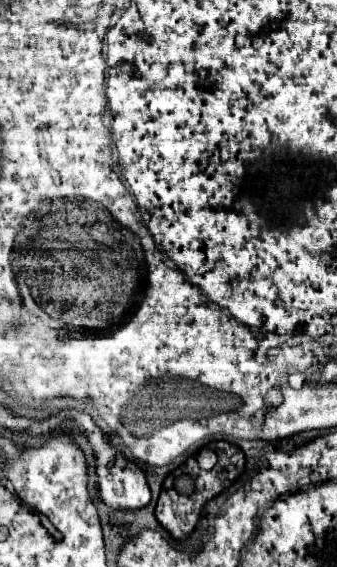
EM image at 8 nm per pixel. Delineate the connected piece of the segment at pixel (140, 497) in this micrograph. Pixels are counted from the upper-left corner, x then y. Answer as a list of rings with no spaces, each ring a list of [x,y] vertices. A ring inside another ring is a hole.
[[[117,454],[113,464],[101,468],[101,474],[98,473],[98,486],[101,488],[101,500],[109,508],[133,510],[147,506],[151,500],[145,472],[123,454]],[[113,492],[117,492],[117,496]]]

